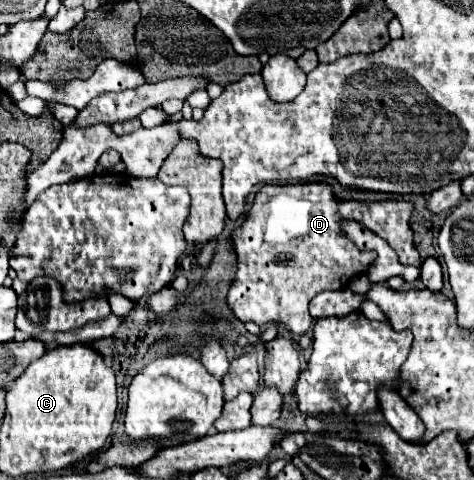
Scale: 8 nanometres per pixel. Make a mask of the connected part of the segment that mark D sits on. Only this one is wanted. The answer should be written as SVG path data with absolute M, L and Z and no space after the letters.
M289 184L289 186L263 186L263 190L255 196L253 208L249 218L243 222L243 226L235 232L235 248L239 254L239 270L231 284L231 290L227 294L227 306L233 312L233 316L241 322L255 322L259 326L275 322L285 324L291 328L295 336L303 336L311 324L313 318L307 310L313 296L325 290L341 290L349 284L351 276L357 272L365 272L375 260L373 252L359 250L341 230L341 222L345 220L357 220L383 240L397 252L399 262L405 266L421 266L421 256L413 244L413 232L409 228L409 216L413 212L413 204L409 202L339 202L333 198L331 186L327 184Z

